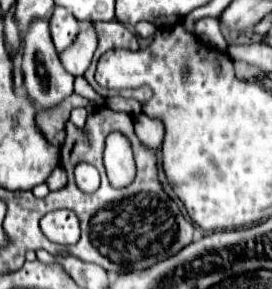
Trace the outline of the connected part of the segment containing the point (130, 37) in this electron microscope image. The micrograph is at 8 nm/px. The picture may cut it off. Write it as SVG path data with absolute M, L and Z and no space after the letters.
M111 20L111 22L95 22L95 32L97 32L99 46L97 46L97 50L95 50L95 56L93 56L91 66L89 66L87 72L85 72L85 80L87 80L93 88L95 88L93 72L95 72L95 64L97 64L97 60L99 60L101 54L105 54L107 50L111 50L113 46L127 48L127 50L137 50L137 48L139 48L137 34L135 34L133 30L129 30L127 26L119 24L117 20Z

